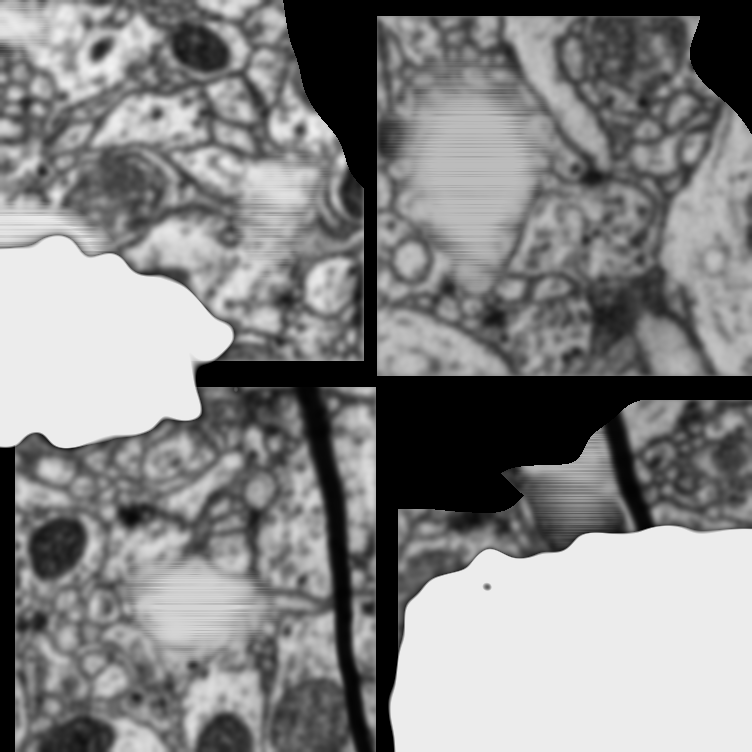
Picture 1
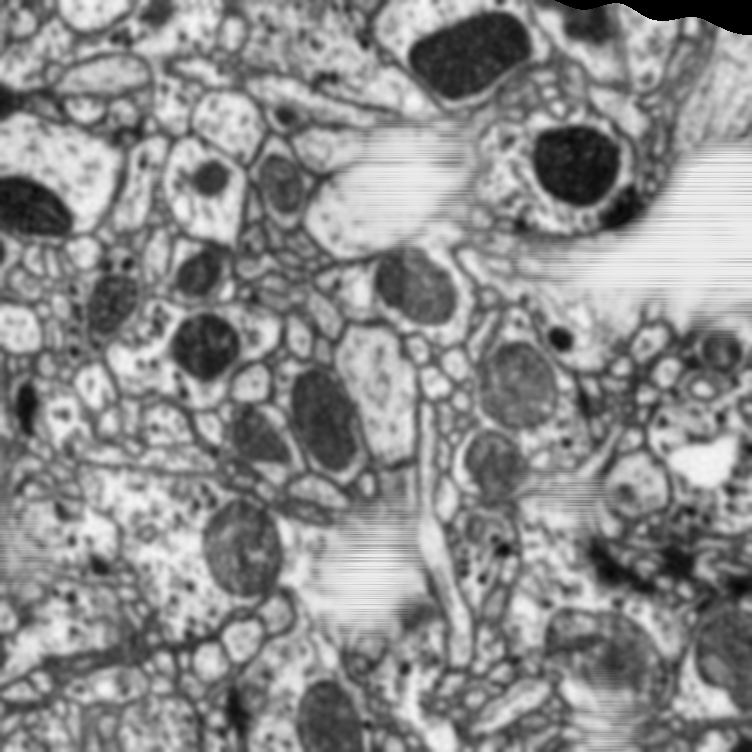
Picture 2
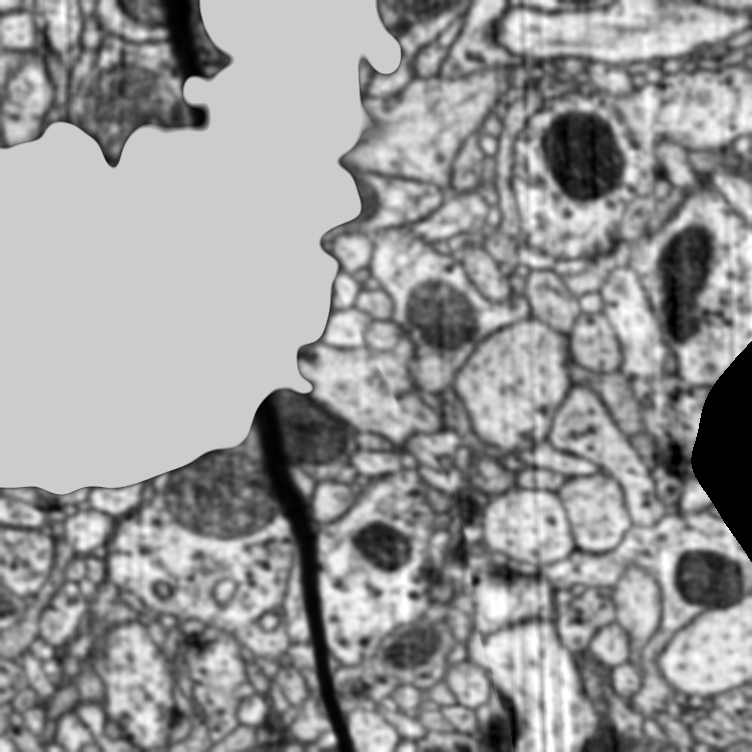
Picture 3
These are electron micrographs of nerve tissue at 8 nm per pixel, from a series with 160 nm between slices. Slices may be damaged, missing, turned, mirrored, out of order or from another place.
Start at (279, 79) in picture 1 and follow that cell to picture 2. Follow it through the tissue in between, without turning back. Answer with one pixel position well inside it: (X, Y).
(725, 751)

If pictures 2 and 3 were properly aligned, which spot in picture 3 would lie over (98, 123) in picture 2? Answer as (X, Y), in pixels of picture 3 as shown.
(588, 636)

